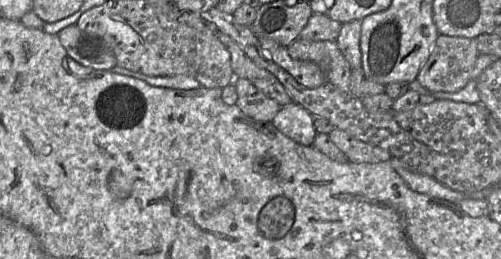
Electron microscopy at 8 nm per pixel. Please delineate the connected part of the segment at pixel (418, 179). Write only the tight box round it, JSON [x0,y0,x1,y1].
[387,158,469,204]

